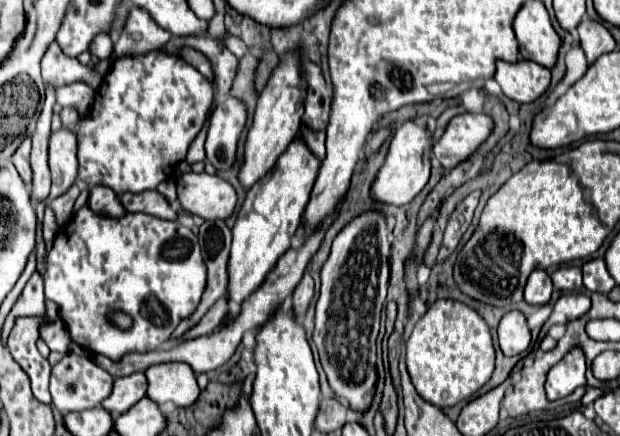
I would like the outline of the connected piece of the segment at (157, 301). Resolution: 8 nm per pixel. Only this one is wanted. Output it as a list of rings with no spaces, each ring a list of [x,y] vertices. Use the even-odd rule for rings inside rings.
[[[82,206],[76,212],[76,216],[64,228],[58,230],[56,240],[54,240],[54,246],[52,246],[50,254],[48,254],[48,270],[44,274],[44,292],[46,292],[46,298],[48,300],[54,300],[58,304],[60,318],[64,320],[68,332],[72,336],[72,342],[76,342],[78,346],[82,346],[88,352],[104,354],[110,360],[118,360],[118,358],[122,358],[122,354],[128,354],[128,352],[150,352],[150,350],[158,350],[170,338],[170,334],[180,324],[180,320],[184,320],[184,318],[188,318],[188,316],[194,314],[194,310],[200,304],[200,298],[202,298],[204,288],[206,288],[206,264],[204,264],[204,258],[202,258],[202,252],[200,252],[198,236],[190,228],[182,226],[178,220],[160,220],[156,216],[150,216],[150,214],[124,214],[120,218],[106,218],[106,216],[94,214],[88,206]],[[112,310],[122,310],[122,312],[130,314],[134,318],[134,326],[130,330],[114,328],[106,320],[106,314],[112,312]]]

